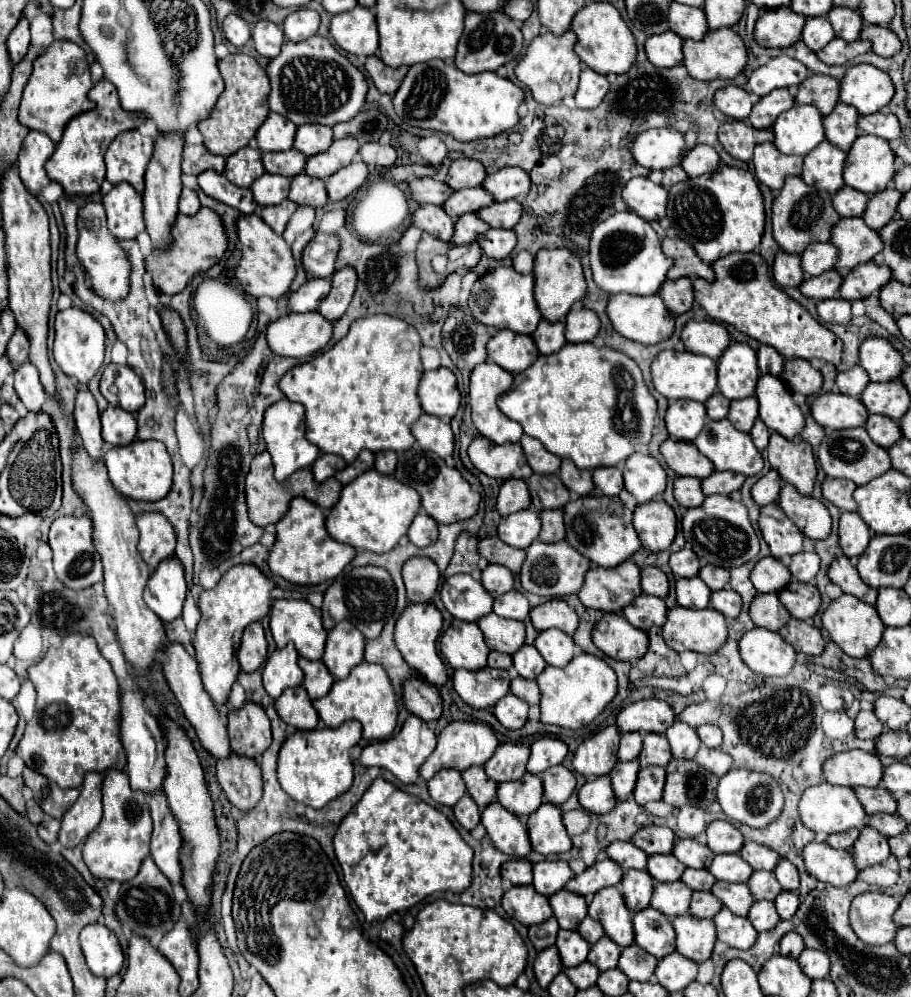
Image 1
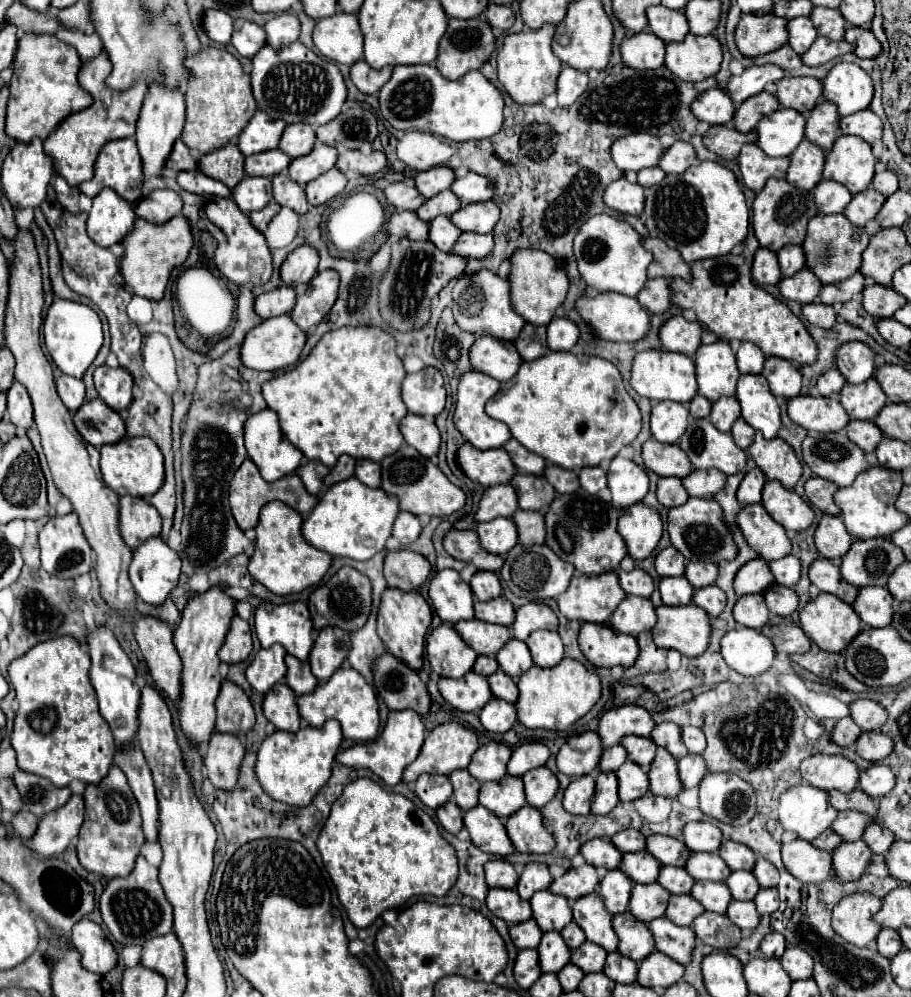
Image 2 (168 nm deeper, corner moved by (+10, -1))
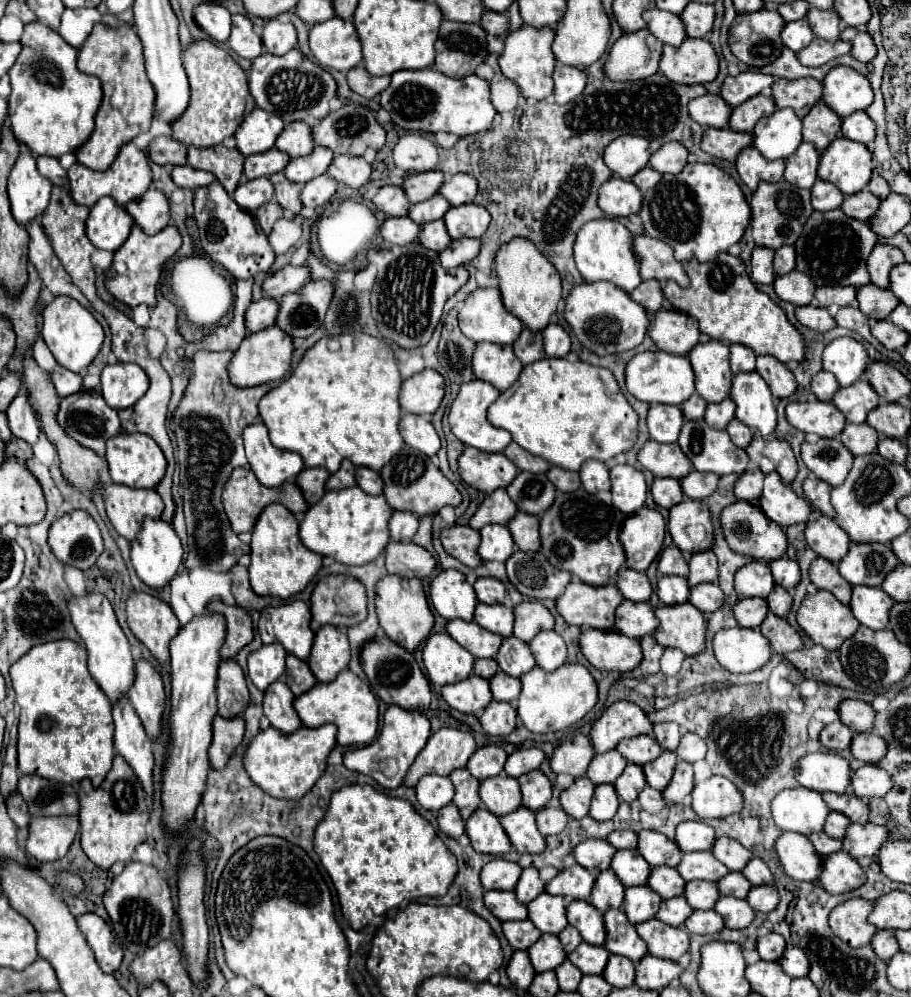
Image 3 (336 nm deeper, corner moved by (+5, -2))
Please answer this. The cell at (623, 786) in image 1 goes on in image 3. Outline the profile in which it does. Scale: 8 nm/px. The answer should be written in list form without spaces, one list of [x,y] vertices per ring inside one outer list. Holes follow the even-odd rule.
[[[598,785],[590,805],[590,817],[596,821],[608,821],[616,815],[620,799],[614,791],[614,785]]]

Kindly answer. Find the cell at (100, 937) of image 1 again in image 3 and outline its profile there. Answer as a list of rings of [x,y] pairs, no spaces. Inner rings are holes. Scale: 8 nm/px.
[[[86,913],[78,919],[78,929],[92,947],[96,961],[104,973],[114,973],[122,963],[122,947],[114,941],[112,929],[96,913]]]

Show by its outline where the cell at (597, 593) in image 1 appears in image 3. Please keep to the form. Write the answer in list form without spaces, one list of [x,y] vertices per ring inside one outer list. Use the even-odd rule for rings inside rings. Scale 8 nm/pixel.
[[[572,581],[556,601],[556,609],[568,625],[610,631],[614,627],[614,611],[622,601],[624,597],[614,583],[588,587],[586,583]]]

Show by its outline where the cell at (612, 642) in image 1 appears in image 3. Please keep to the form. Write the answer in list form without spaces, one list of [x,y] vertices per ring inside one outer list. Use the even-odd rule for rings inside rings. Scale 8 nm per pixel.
[[[584,629],[580,635],[580,647],[588,663],[600,671],[624,669],[618,673],[626,673],[642,661],[640,643],[636,639],[626,639],[626,635],[618,635],[616,631]]]

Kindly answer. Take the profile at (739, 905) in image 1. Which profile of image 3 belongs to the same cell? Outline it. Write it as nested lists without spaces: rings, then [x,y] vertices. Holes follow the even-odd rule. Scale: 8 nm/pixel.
[[[690,881],[684,887],[684,897],[688,899],[688,903],[690,903],[690,907],[694,911],[698,911],[698,909],[706,911],[706,909],[714,907],[714,903],[720,897],[720,891],[718,891],[716,883],[710,883],[710,881]]]

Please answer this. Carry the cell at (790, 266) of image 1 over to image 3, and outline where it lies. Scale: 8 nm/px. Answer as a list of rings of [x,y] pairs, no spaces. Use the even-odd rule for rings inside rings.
[[[756,247],[752,253],[752,265],[750,265],[750,277],[754,283],[772,283],[774,281],[774,269],[772,269],[774,251],[766,247]]]

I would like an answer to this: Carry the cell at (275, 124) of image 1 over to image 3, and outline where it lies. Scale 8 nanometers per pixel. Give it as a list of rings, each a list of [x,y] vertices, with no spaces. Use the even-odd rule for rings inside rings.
[[[254,107],[254,111],[244,117],[242,125],[234,133],[236,147],[244,157],[272,149],[282,127],[284,121],[278,115],[270,115],[268,111]]]

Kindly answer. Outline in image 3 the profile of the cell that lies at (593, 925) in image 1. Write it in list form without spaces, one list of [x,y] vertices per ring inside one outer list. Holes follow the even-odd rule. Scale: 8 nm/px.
[[[568,925],[568,927],[558,935],[558,939],[560,939],[562,949],[564,949],[566,953],[572,953],[572,951],[580,945],[580,941],[582,941],[580,933],[578,933],[574,927],[570,927],[570,925]]]

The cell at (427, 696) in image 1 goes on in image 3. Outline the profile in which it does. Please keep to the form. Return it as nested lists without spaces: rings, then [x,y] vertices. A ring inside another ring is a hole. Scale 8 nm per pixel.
[[[382,637],[382,641],[372,639],[362,647],[360,661],[362,661],[362,669],[370,681],[372,691],[386,705],[400,705],[408,711],[424,711],[430,707],[432,691],[430,691],[428,679],[424,677],[422,669],[418,667],[414,655],[410,651],[406,651],[404,647],[400,647],[398,643],[386,639],[386,637]]]

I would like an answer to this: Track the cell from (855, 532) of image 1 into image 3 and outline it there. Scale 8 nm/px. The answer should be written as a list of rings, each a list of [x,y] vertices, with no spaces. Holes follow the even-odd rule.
[[[826,515],[818,517],[816,521],[808,521],[804,537],[818,557],[832,563],[840,563],[850,545],[846,531],[842,531],[842,527],[838,527],[838,523]]]

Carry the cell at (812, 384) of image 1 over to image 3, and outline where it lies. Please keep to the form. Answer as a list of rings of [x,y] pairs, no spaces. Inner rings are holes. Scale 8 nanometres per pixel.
[[[770,355],[758,357],[756,371],[768,383],[774,397],[778,397],[778,399],[790,397],[796,391],[796,379],[794,379],[792,371],[788,371],[788,367],[784,363],[780,363],[778,359],[774,359]]]

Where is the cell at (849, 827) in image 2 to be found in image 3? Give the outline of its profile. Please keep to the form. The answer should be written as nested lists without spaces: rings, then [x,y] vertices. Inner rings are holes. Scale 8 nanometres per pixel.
[[[830,811],[830,815],[826,817],[826,823],[824,823],[824,833],[834,839],[842,839],[848,825],[850,825],[850,821],[846,819],[846,815]]]

